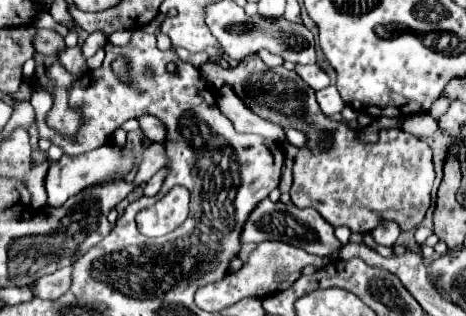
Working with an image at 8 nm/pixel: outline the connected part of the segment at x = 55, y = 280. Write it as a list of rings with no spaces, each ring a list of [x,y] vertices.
[[[61,268],[55,274],[43,276],[37,282],[31,284],[31,292],[37,298],[47,298],[47,300],[55,300],[61,294],[65,294],[69,290],[71,284],[71,268]]]

